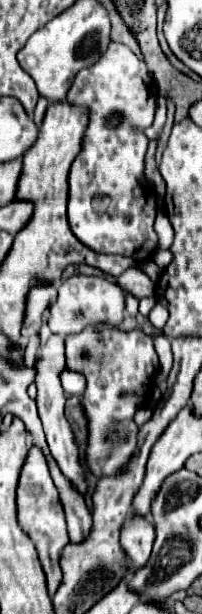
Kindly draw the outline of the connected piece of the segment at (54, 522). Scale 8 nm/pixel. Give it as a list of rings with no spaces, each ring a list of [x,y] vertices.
[[[33,447],[29,451],[29,457],[21,471],[21,481],[19,481],[19,489],[17,489],[17,513],[19,513],[17,517],[19,517],[21,527],[25,527],[25,533],[31,535],[31,539],[39,551],[39,561],[43,565],[45,577],[47,577],[47,589],[49,589],[49,595],[53,597],[61,583],[59,555],[61,555],[61,549],[69,543],[69,537],[67,537],[67,527],[65,527],[65,517],[63,517],[63,505],[59,501],[57,487],[53,485],[53,479],[49,475],[47,461],[45,461],[45,457],[41,457],[41,451],[33,449]]]

